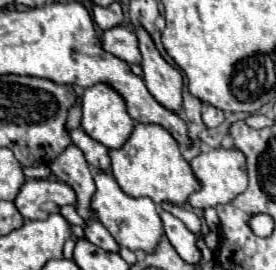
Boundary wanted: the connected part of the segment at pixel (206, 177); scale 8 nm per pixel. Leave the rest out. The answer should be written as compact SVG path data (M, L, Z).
M214 148L208 152L200 152L192 162L190 162L196 178L200 180L202 188L194 192L188 198L188 204L194 208L208 208L208 206L218 206L234 200L238 194L242 194L248 188L248 176L246 176L246 158L238 148Z

